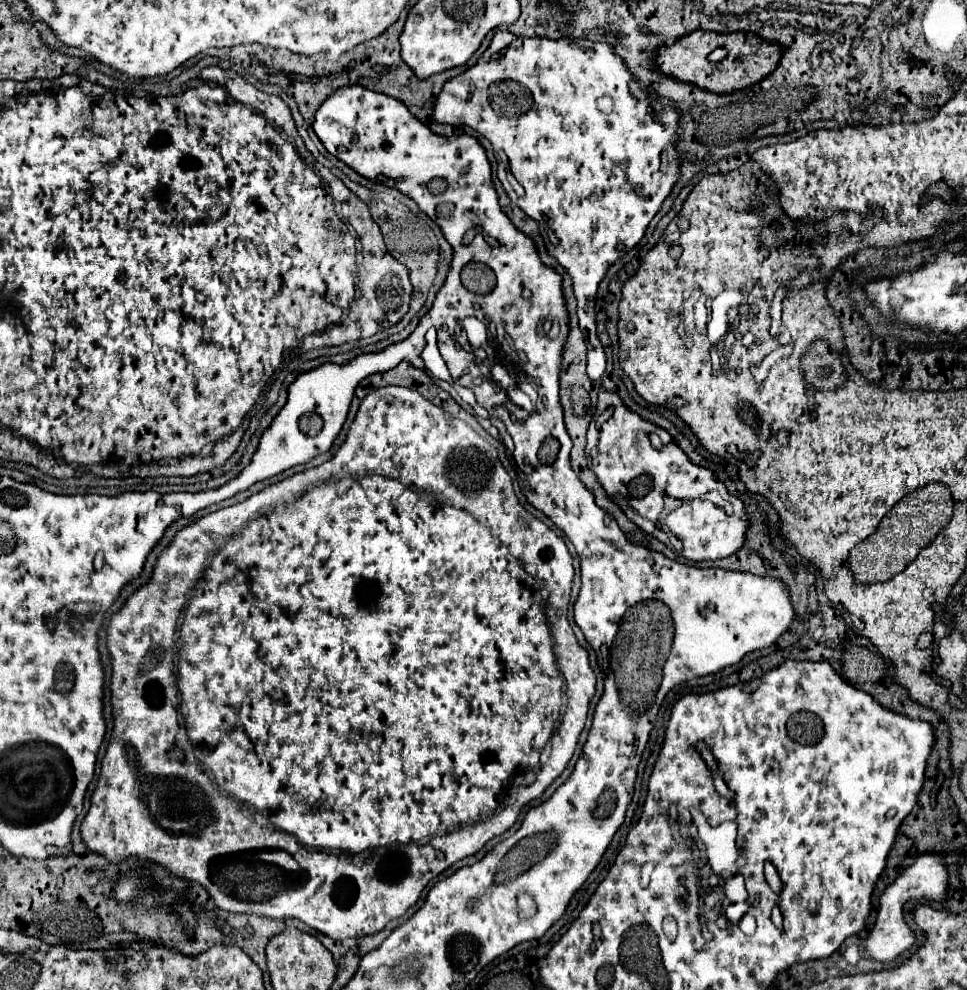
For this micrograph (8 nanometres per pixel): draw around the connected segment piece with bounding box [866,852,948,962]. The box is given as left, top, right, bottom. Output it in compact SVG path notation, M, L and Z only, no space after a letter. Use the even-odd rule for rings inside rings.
M922 854L916 858L916 862L906 868L894 884L890 884L884 894L880 896L880 908L878 908L878 918L874 924L872 934L866 940L866 950L870 952L870 956L878 962L890 962L894 960L898 954L902 954L904 950L908 950L914 944L914 932L908 928L908 924L904 922L904 904L912 898L920 900L920 898L930 898L936 902L944 902L946 900L946 886L948 886L948 878L946 878L946 868L942 864L942 856L940 854Z

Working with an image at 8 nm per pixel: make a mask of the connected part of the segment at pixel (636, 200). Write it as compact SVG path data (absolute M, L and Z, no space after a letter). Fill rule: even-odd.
M522 38L520 46L512 44L502 48L502 54L492 54L492 44L480 56L476 66L448 80L436 100L434 120L440 124L466 124L478 134L490 140L494 148L502 148L508 156L510 172L524 186L526 196L522 198L522 210L534 218L544 234L546 250L556 262L570 274L572 290L578 302L580 330L586 340L586 374L592 380L600 380L606 366L604 348L596 336L596 324L592 310L586 310L590 298L596 296L598 284L604 278L610 264L620 256L630 252L644 236L650 220L660 210L664 198L674 186L674 176L660 170L662 154L662 128L650 116L650 104L644 100L614 100L612 112L604 114L598 110L596 100L600 94L592 90L592 76L576 78L562 76L564 56L572 54L612 54L612 48L604 42L586 42L564 46L570 50L562 52L562 42L570 40L550 40L550 38ZM548 228L558 240L556 248L548 248Z

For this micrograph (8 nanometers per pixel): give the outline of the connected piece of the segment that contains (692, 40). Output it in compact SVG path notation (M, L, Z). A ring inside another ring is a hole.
M694 30L678 38L672 46L658 48L654 64L668 78L698 86L714 94L730 94L734 90L742 90L752 84L758 84L762 78L766 78L778 66L780 56L782 56L782 46L768 44L766 40L762 40L760 36L752 32L718 34L718 32L708 32L708 30ZM716 48L724 48L728 56L714 64L714 62L708 62L706 58Z

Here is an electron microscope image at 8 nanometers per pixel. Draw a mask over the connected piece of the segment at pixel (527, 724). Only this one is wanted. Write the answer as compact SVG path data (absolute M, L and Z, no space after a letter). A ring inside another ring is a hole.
M386 386L386 388L380 388L380 390L374 390L374 392L370 392L370 394L368 394L368 396L366 396L366 398L364 398L364 400L362 400L362 402L360 402L360 408L358 408L358 414L356 414L356 418L354 418L354 422L352 422L352 426L350 426L350 430L348 430L348 434L346 434L346 440L344 440L344 442L342 442L342 446L340 446L340 448L338 448L338 452L336 452L336 454L334 454L334 456L332 456L332 458L330 458L330 460L328 460L328 462L324 462L324 464L320 464L320 466L316 466L316 468L310 468L310 470L304 470L304 472L298 472L298 474L294 474L294 476L290 476L290 478L284 478L284 480L282 480L282 482L278 482L278 484L272 484L272 486L268 486L268 488L264 488L264 490L260 490L260 492L256 492L256 494L252 494L252 496L250 496L250 498L246 498L246 500L244 500L244 502L240 502L240 504L234 504L234 506L228 506L228 508L222 508L222 510L216 510L216 512L212 512L212 514L208 514L208 516L202 516L202 518L200 518L200 520L196 520L196 522L192 522L192 524L188 524L188 526L184 526L184 528L182 528L182 530L180 530L180 532L178 532L178 534L176 534L176 536L174 536L174 540L172 540L172 542L170 542L170 544L168 544L168 546L166 546L166 548L164 548L164 550L162 550L162 554L160 554L160 556L158 556L158 560L156 560L156 564L154 564L154 570L152 570L152 578L150 578L150 580L148 580L148 582L146 582L146 584L142 584L142 586L140 586L140 588L138 588L138 590L136 590L136 592L134 592L134 594L132 594L132 596L130 596L130 598L128 598L128 600L126 600L126 602L124 602L124 606L122 606L122 608L120 608L120 610L118 610L118 612L116 612L116 614L114 614L114 616L112 616L112 620L110 620L110 624L108 624L108 638L106 638L106 646L108 646L108 654L110 654L110 660L112 660L112 682L110 682L110 692L112 692L112 716L114 716L114 726L112 726L112 736L110 736L110 742L108 742L108 748L106 748L106 756L104 756L104 760L102 760L102 772L100 772L100 778L98 778L98 786L96 786L96 790L94 790L94 794L92 794L92 800L90 800L90 802L92 802L92 804L90 804L90 810L88 810L88 814L86 814L86 816L84 816L84 820L82 820L82 824L80 824L80 834L82 834L82 842L84 842L84 844L86 844L86 848L88 848L88 850L90 850L90 852L94 852L94 854L100 854L100 856L104 856L104 858L106 858L106 860L108 860L108 862L112 862L112 864L118 864L118 862L122 862L122 860L124 860L124 858L144 858L144 860L150 860L150 862L154 862L154 864L158 864L158 866L162 866L162 868L166 868L166 870L168 870L168 872L170 872L170 874L172 874L172 876L178 876L178 878L184 878L184 880L192 880L192 882L196 882L196 884L200 884L200 886L204 886L204 888L206 888L206 892L208 892L208 896L210 896L210 900L214 900L214 904L216 904L216 908L220 908L220 910L232 910L232 912L236 912L236 914L258 914L258 916L264 916L264 918L274 918L274 920L282 920L282 918L298 918L298 920L302 920L302 922L304 922L304 924L308 924L308 926L310 926L310 928L314 928L314 930L318 930L318 932L322 932L322 934L326 934L326 936L330 936L330 938L332 938L332 940L344 940L344 938L364 938L364 936L372 936L372 934L378 934L378 932L380 932L380 930L384 930L384 926L386 926L386 924L388 924L388 922L390 922L390 920L394 920L394 918L400 918L400 916L404 916L404 912L406 912L406 910L408 910L408 908L410 908L410 906L414 906L414 904L416 904L416 902L418 902L418 898L420 898L420 894L422 894L422 890L424 890L424 888L426 888L426 886L428 886L428 882L430 882L430 880L432 880L432 878L436 878L436 876L440 876L440 874L442 874L442 872L444 872L444 870L446 870L446 868L450 868L450 866L452 866L452 864L456 864L456 862L458 862L458 860L464 860L464 858L468 858L468 856L472 856L472 854L476 854L476 852L478 852L478 850L482 850L482 848L484 848L484 844L486 844L486 842L488 842L488 840L490 840L490 838L494 838L494 836L500 836L500 834L502 834L502 832L506 832L506 830L508 830L508 828L510 828L510 826L512 826L512 824L514 824L514 822L516 822L516 818L518 818L518 814L520 814L520 811L521 811L521 809L522 809L522 808L523 808L523 807L524 807L524 806L525 806L525 805L526 805L526 804L527 804L527 803L529 803L529 802L531 802L531 801L533 801L533 800L534 800L534 798L538 798L538 796L542 796L542 792L544 792L544 790L546 790L546 788L548 788L548 786L550 786L550 784L552 784L552 782L554 782L554 780L556 780L556 778L558 778L558 776L560 776L560 774L562 774L562 772L564 772L564 768L566 768L566 764L568 764L568 762L570 762L570 758L572 758L572 756L574 756L574 750L576 750L576 744L578 744L578 736L580 736L580 732L582 732L582 728L584 728L584 724L586 724L586 716L588 716L588 706L590 706L590 700L592 700L592 696L594 696L594 692L596 692L596 674L594 674L594 670L592 670L592 668L590 668L590 662L588 662L588 652L586 652L586 650L584 650L584 648L582 648L582 646L580 646L580 644L578 644L578 642L576 642L576 636L574 636L574 632L572 632L572 628L570 628L570 624L568 624L568 618L566 618L566 608L568 608L568 602L570 602L570 592L572 592L572 578L574 578L574 568L572 568L572 556L570 556L570 552L568 552L568 548L566 548L566 544L564 544L564 540L562 540L562 538L558 538L558 536L556 536L556 534L554 534L554 532L552 532L552 530L550 530L550 528L548 528L548 526L546 526L546 524L542 524L542 522L540 522L540 520L538 520L538 518L534 518L534 516L532 516L532 514L530 514L530 512L528 512L528 510L526 510L526 508L522 508L522 506L520 506L520 502L518 502L518 498L516 498L516 494L514 494L514 488L512 488L512 480L510 480L510 476L508 476L508 474L506 474L506 470L504 470L504 466L502 466L502 462L500 462L500 458L498 458L498 450L496 450L496 448L494 448L494 446L492 446L492 444L488 444L488 442L486 442L486 440L484 440L484 438L480 438L480 436L478 436L478 434L476 434L476 432L474 432L474 430L472 430L472 428L470 428L470 426L468 426L468 424L466 424L466 422L462 422L462 420L458 420L458 418L452 418L452 416L450 416L450 414L444 414L444 410L440 410L440 408L438 408L438 406L434 406L434 404L432 404L432 402L428 402L428 400L426 400L426 398L424 398L424 396L420 396L420 394L416 394L416 392L414 392L414 390L408 390L408 388L402 388L402 386ZM426 492L434 492L434 494L440 494L440 496L442 496L442 498L444 498L444 502L448 502L448 504L450 504L450 506L448 506L448 504L444 504L444 502L438 502L438 500L436 500L436 498L434 498L434 496L432 496L432 494L426 494ZM288 498L298 498L298 500L294 500L294 502L290 502L290 504L286 504L286 506L284 506L284 508L276 508L276 510L272 510L272 512L270 512L270 514L266 514L266 512L268 512L268 506L280 506L280 502L288 502ZM210 534L222 534L222 536L228 536L228 534L234 534L234 536L230 536L230 537L226 537L226 538L227 538L227 542L226 542L226 544L224 544L224 546L223 546L223 547L218 547L218 550L217 550L217 551L216 551L216 554L210 554L210 556L209 556L209 558L208 558L208 552L212 552L212 550L216 550L216 544L214 544L214 542L212 542L212 538L210 538ZM536 582L538 582L538 584L540 584L540 586L542 586L542 590L544 590L544 596L546 596L546 600L548 600L548 606L546 606L546 616L548 616L548 618L550 618L550 628L548 628L548 624L546 624L546 616L544 616L544 598L542 598L542 594L540 594L540 586L538 586L538 584L536 584ZM564 680L566 680L566 686L568 686L568 708L566 708L566 712L564 712L564 718L562 718L562 724L560 724L560 726L558 726L558 730L556 730L556 724L558 724L558 722L560 722L560 710L562 710L562 696L564 696ZM181 730L183 730L183 732L186 732L186 736L188 736L188 740L189 740L189 741L176 741L176 739L175 739L175 746L174 746L174 738L176 738L176 737L177 737L177 735L178 735L178 733L179 733L179 732L180 732L180 731L181 731ZM550 738L552 738L552 754L550 754L550 760L548 760L548 764L546 764L546 766L542 766L542 768L540 768L540 772L538 772L538 776L536 776L536 782L534 782L534 784L530 784L530 785L529 785L529 786L522 786L522 787L520 787L520 788L519 788L519 789L518 789L518 793L517 793L517 800L516 800L516 804L506 804L506 805L505 805L505 806L504 806L504 807L503 807L503 808L502 808L502 810L500 810L500 812L496 812L496 814L492 814L492 812L494 812L494 810L496 810L496 808L498 808L498 802L500 802L500 796L502 796L502 792L504 792L504 788L508 788L508 786L512 786L512 784L514 784L514 782L520 782L520 780L522 780L522 778L524 778L524 774L526 774L526 772L528 772L528 770L534 770L534 768L536 768L536 766L538 766L538 764L540 764L540 752L542 752L542 742L544 742L544 746L546 746L546 742L548 742L548 740L550 740ZM174 755L175 755L175 756L180 756L180 757L181 757L181 763L180 763L180 768L176 768L176 772L174 772ZM200 766L202 766L202 770L204 770L204 772L208 772L208 774L212 774L212 776L214 776L214 782L216 782L216 784L218 784L218 786L220 786L220 788L222 788L222 790L224 790L224 792L226 792L226 794L228 794L228 796L230 796L230 798L228 798L228 796L226 796L226 794L220 794L220 790L216 790L216 784L214 784L214 782L212 782L212 778L208 778L208 774L204 774L204 772L202 772L202 770L200 770ZM253 813L258 813L258 814L262 814L262 816L264 816L264 818L268 818L268 820L270 820L270 822L272 822L272 824L274 824L274 828L278 828L278 830L282 830L282 832L278 832L278 830L272 830L272 828L260 828L260 826L261 826L261 825L259 825L259 826L258 826L258 824L256 824L256 822L254 822L254 817L253 817L253 818L252 818L252 816L253 816ZM290 834L292 834L292 836L296 836L296 838L298 838L298 842L300 842L300 844L304 844L304 846L312 846L312 848L318 848L318 850L304 850L304 846L300 846L300 844L298 844L298 842L296 842L296 838L292 838L292 836L290 836ZM426 838L432 838L432 840L430 840L430 844L424 844L424 846L390 846L390 844L408 844L408 842L418 842L418 840L426 840ZM320 850L336 850L336 852L342 852L342 854L340 854L340 856L334 856L334 854L324 854L324 852L320 852ZM364 850L376 850L376 854L372 854L372 856L370 856L370 858L368 858L368 860L366 860L366 862L364 862L364 866L356 866L356 864L354 864L354 862L352 862L352 858L348 858L348 856L344 856L344 854L360 854L360 852L364 852ZM278 854L290 854L290 856L292 856L292 858L294 858L294 860L296 860L296 862L292 862L292 866L298 866L298 868L296 868L296 870L290 870L290 872L286 872L286 870L282 870L282 860L278 860Z

